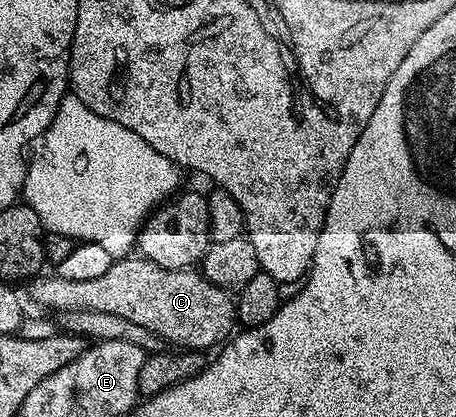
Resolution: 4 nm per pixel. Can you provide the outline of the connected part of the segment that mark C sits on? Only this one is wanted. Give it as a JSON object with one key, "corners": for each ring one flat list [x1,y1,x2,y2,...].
{"corners":[[128,255,112,260,109,271,105,271,105,275,101,275,97,279,89,279,86,283,74,281,74,279,61,279,58,275,51,275,51,277,43,277,39,275,30,282,31,297,37,304,41,305,42,310,51,311,47,309,59,309,58,311,68,313,69,311,88,309,89,311,105,311,108,315,121,315,121,319,130,319,132,323,137,323,141,327,145,327,145,331,153,331,153,335,162,337,164,342,173,344,175,347,182,347,187,351,207,351,210,350,210,345,218,346,220,343,226,342,228,338,236,332,237,318,235,315,236,298,232,296,228,290,223,289,221,286,214,285,209,278,204,277,202,272,196,271,194,268,190,269,166,269,165,267,157,267,157,263,147,261,141,255]]}

